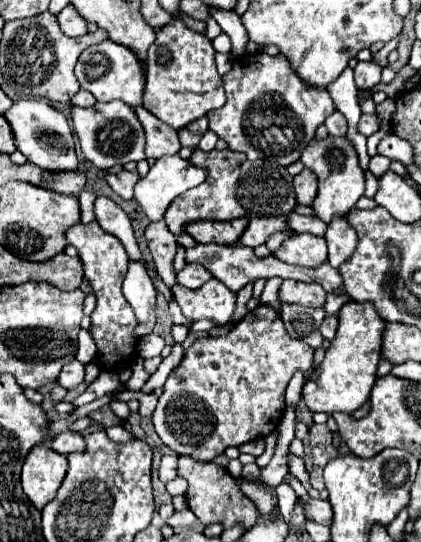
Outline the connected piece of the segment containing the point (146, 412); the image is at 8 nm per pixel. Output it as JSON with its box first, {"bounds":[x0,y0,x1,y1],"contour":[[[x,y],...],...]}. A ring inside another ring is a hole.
{"bounds":[113,390,157,418],"contour":[[[126,390],[113,396],[113,400],[119,401],[132,399],[137,399],[141,402],[139,414],[141,414],[143,418],[151,418],[151,416],[153,416],[153,410],[155,410],[155,406],[157,406],[157,396],[155,396],[155,394],[143,394],[141,391],[133,392]]]}

